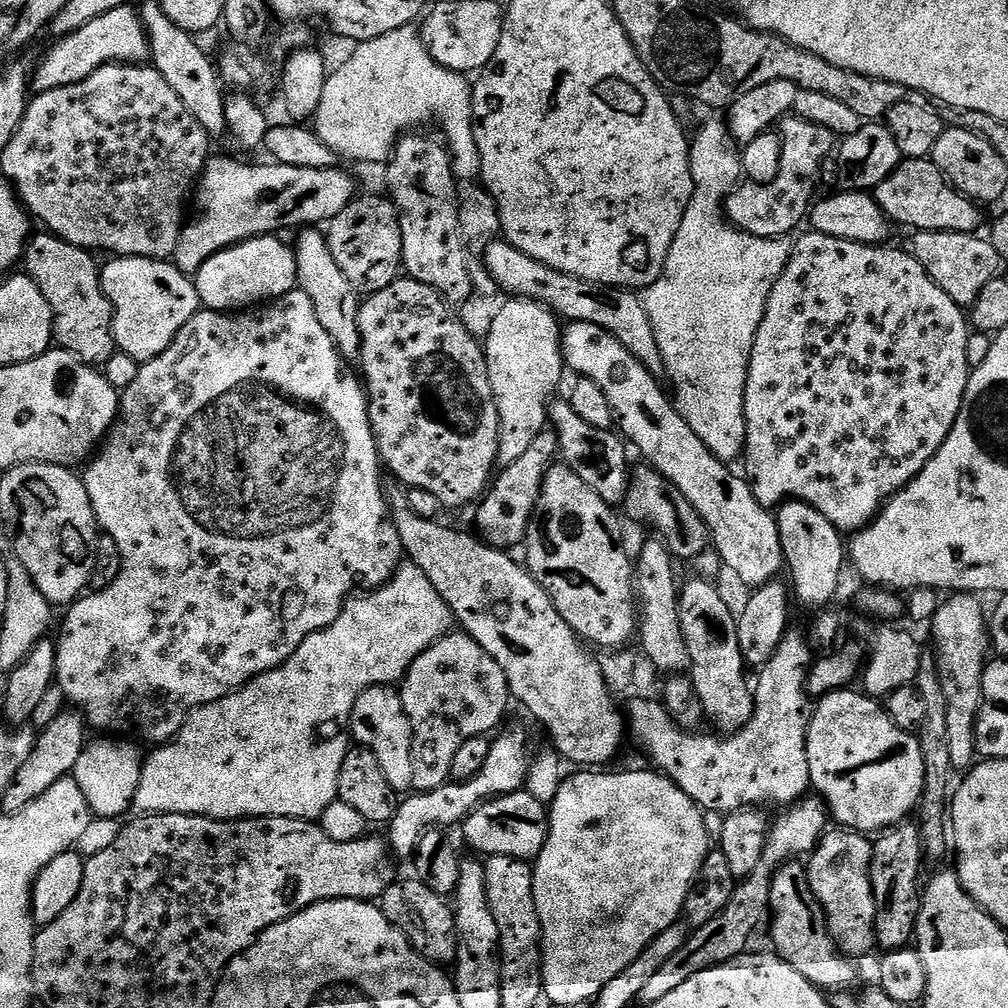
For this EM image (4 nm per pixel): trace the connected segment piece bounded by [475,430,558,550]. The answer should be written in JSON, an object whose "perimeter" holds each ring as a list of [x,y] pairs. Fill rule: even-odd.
{"perimeter":[[[546,430],[534,438],[526,454],[510,462],[510,466],[500,468],[489,489],[479,501],[476,512],[476,524],[480,527],[479,535],[493,548],[512,550],[515,544],[523,545],[528,534],[528,523],[536,513],[536,503],[542,490],[544,476],[557,459],[556,433]]]}

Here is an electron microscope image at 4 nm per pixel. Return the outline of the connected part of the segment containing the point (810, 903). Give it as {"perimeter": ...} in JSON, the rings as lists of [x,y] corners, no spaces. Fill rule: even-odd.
{"perimeter":[[[793,858],[772,875],[770,902],[768,903],[770,924],[772,920],[771,951],[781,956],[798,974],[802,974],[815,988],[825,994],[847,992],[857,987],[860,972],[855,959],[843,956],[830,938],[828,923],[818,898],[808,884],[808,869],[799,859]]]}

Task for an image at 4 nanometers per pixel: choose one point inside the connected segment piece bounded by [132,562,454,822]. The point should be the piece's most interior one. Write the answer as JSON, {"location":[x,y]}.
{"location":[275,747]}

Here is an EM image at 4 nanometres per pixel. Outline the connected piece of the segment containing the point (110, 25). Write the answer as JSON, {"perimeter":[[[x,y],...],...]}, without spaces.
{"perimeter":[[[132,6],[110,10],[110,14],[102,14],[86,22],[86,26],[74,30],[69,36],[59,37],[55,43],[56,45],[41,58],[40,65],[34,68],[30,84],[36,92],[82,82],[82,78],[90,78],[94,70],[107,64],[143,64],[150,56],[144,23],[140,21],[139,11]]]}

